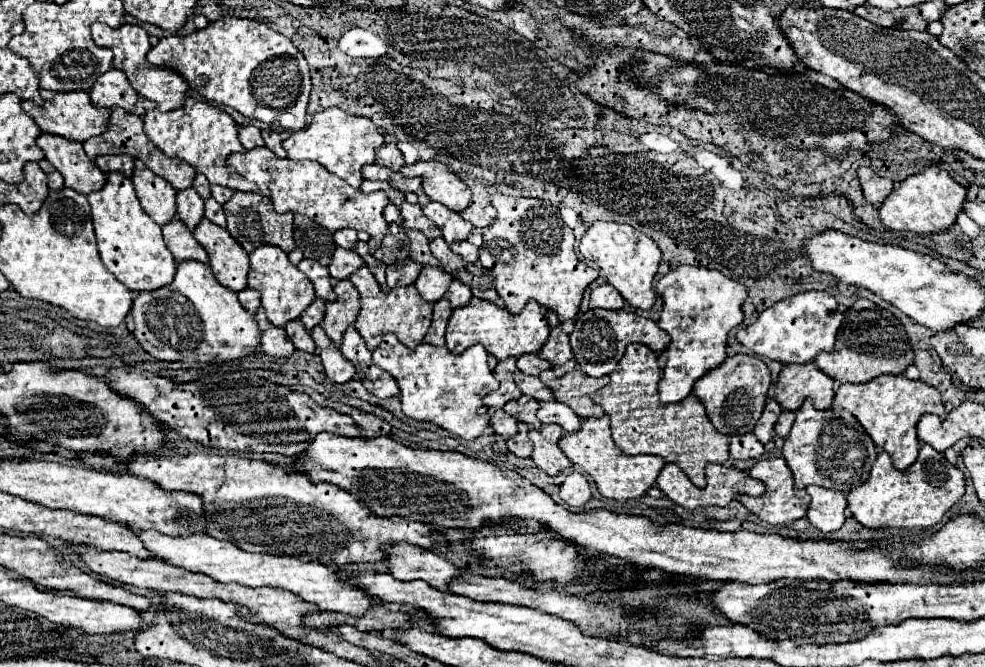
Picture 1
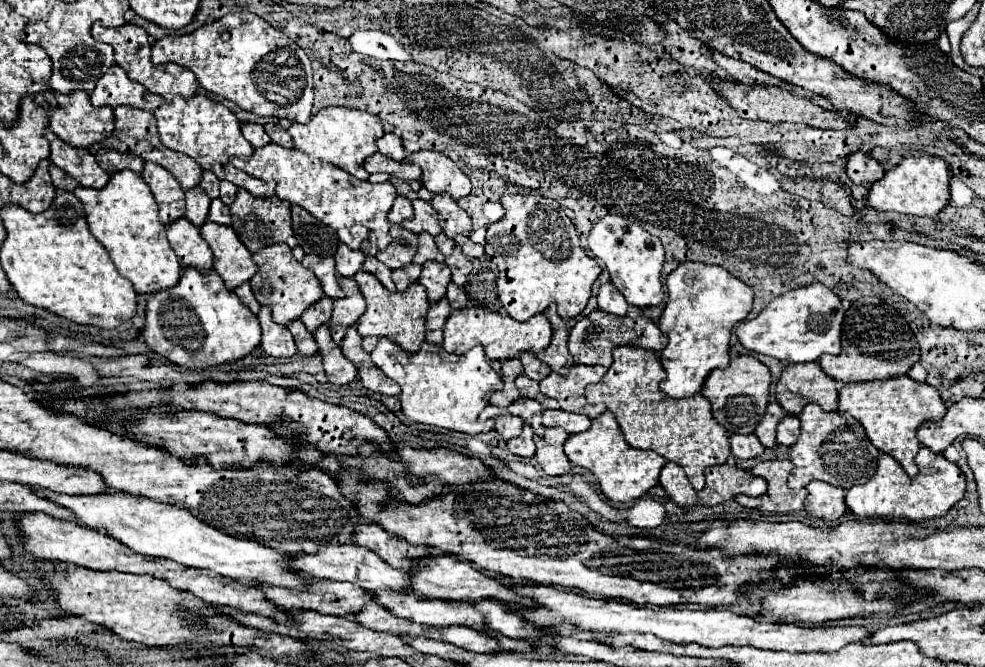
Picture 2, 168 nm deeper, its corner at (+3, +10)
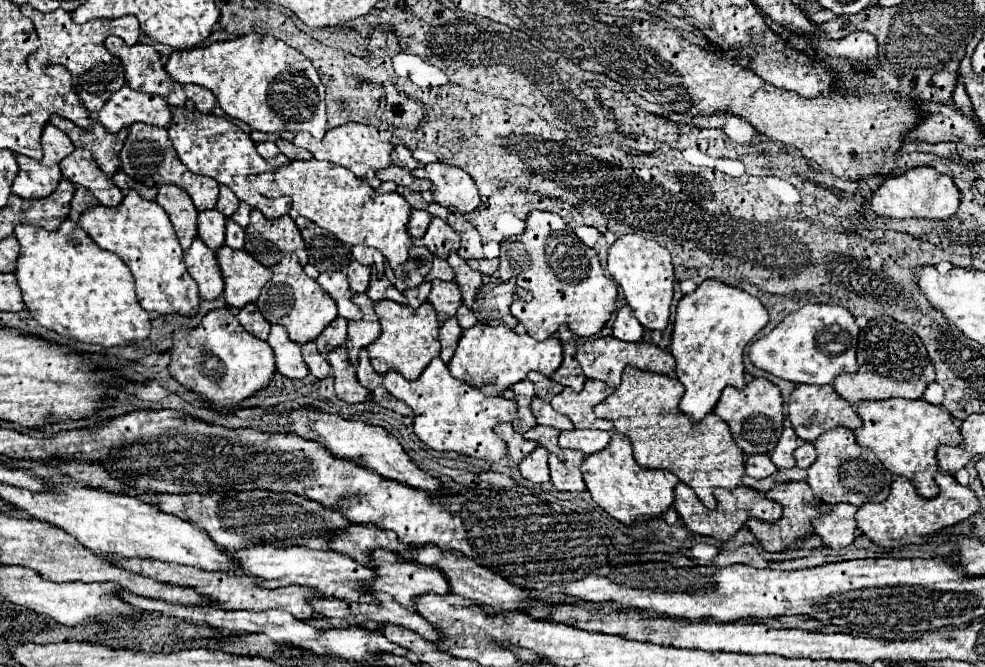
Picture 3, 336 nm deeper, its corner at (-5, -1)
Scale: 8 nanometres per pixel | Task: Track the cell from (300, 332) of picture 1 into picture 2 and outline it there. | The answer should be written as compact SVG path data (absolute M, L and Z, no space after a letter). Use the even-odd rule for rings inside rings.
M301 320L291 322L287 328L291 330L291 334L295 338L299 354L303 354L303 356L315 356L317 354L317 342L315 342L313 334L307 332L307 328L305 328L305 324Z

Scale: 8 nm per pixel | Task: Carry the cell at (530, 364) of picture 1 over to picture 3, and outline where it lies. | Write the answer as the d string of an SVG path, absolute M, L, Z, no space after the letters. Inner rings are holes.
M531 371L531 373L527 375L527 379L533 381L535 393L537 393L539 397L543 397L545 401L551 401L551 397L557 395L557 393L561 393L561 389L563 389L559 383L553 383L547 375L537 373L537 371Z

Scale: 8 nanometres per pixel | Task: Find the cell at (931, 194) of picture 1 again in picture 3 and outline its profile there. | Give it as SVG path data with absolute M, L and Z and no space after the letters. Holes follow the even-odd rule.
M915 167L905 171L903 175L889 177L871 199L871 209L879 217L893 217L893 219L949 219L955 215L959 207L959 189L955 187L953 179L937 173L933 167Z

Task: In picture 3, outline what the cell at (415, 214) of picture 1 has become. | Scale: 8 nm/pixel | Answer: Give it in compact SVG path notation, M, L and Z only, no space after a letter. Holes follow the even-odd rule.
M433 217L427 233L421 239L415 239L415 243L425 245L433 255L437 255L441 259L447 259L449 251L459 249L457 231L453 231L453 227L441 217Z

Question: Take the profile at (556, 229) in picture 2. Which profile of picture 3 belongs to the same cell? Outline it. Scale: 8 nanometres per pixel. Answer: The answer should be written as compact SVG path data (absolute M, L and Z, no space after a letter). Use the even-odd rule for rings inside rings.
M531 211L525 225L525 233L501 243L499 255L499 277L515 279L517 287L533 295L529 303L513 301L511 315L537 341L553 335L561 323L579 337L597 335L615 307L617 287L601 269L595 249L585 247L557 213Z

